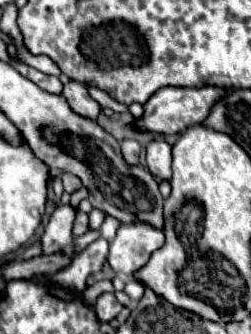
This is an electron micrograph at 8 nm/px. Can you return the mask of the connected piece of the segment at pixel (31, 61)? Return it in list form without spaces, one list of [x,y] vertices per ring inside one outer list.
[[[21,52],[21,58],[23,58],[25,64],[29,64],[29,66],[33,66],[33,68],[45,72],[45,74],[53,74],[53,76],[61,74],[59,66],[49,56],[33,56],[29,52]]]

